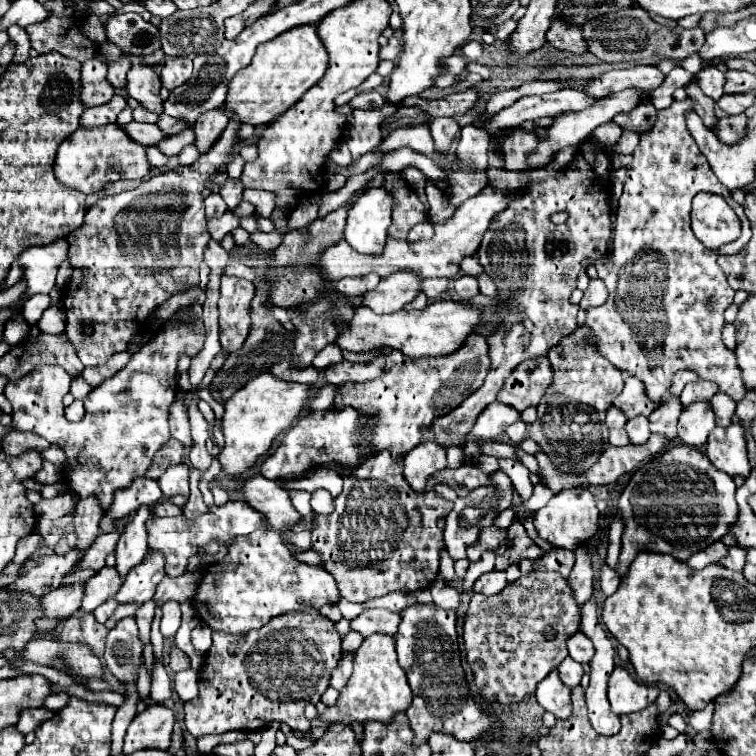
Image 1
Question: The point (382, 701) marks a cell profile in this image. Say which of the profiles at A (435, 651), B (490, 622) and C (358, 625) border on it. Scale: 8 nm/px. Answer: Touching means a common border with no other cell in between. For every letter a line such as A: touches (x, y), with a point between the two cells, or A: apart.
A: touches (404, 672)
B: apart
C: touches (378, 633)

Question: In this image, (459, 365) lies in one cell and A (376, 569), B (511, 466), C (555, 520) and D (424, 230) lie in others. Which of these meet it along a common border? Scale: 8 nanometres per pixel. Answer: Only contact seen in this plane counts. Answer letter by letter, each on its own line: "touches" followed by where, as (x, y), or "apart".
A: touches (385, 451)
B: apart
C: apart
D: apart

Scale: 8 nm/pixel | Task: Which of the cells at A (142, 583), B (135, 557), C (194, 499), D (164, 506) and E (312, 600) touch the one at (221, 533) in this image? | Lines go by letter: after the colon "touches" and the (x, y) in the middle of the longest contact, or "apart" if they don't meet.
A: touches (162, 558)
B: touches (147, 533)
C: touches (196, 515)
D: touches (167, 515)
E: touches (247, 534)

